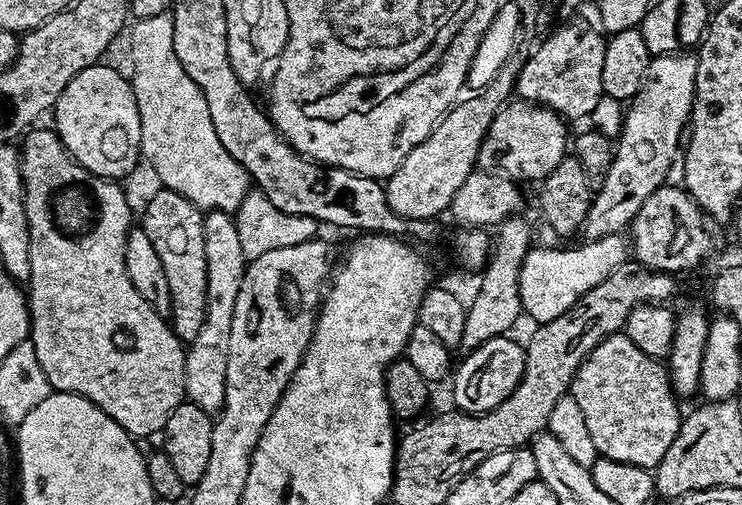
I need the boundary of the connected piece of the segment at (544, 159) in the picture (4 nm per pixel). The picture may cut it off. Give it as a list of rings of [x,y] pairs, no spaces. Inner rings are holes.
[[[509,99],[494,118],[494,122],[490,122],[486,138],[482,138],[482,146],[478,150],[476,159],[477,165],[484,170],[503,172],[517,182],[525,182],[524,180],[543,182],[550,174],[550,170],[554,170],[554,166],[558,166],[558,162],[562,162],[564,157],[569,155],[570,132],[568,136],[567,127],[569,128],[569,125],[564,117],[558,115],[553,108],[546,108],[543,104],[533,104],[530,100]]]

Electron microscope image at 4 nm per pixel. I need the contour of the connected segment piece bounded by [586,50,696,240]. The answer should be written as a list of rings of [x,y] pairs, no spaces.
[[[691,51],[671,52],[649,59],[646,78],[638,94],[627,105],[620,141],[617,139],[614,144],[610,174],[606,174],[606,182],[595,189],[592,205],[586,214],[589,237],[596,240],[623,233],[631,225],[634,214],[638,214],[642,202],[646,202],[654,190],[664,187],[672,163],[675,160],[677,163],[678,149],[690,124],[695,97],[696,58]]]

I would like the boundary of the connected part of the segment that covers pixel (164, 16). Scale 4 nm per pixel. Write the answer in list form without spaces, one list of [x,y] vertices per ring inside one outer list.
[[[171,11],[157,14],[155,18],[142,18],[136,20],[133,23],[132,28],[132,72],[130,71],[130,83],[134,90],[134,98],[138,102],[138,114],[140,115],[140,154],[141,157],[146,161],[150,167],[156,171],[156,176],[161,181],[159,182],[163,187],[169,188],[182,194],[186,199],[190,200],[196,208],[201,211],[209,212],[224,212],[228,215],[233,215],[238,206],[242,204],[242,199],[245,198],[246,194],[252,190],[252,181],[249,173],[246,171],[244,166],[240,162],[236,161],[233,156],[228,153],[223,147],[211,121],[211,115],[209,115],[209,109],[207,107],[206,100],[204,99],[203,93],[200,90],[198,84],[188,76],[187,72],[180,64],[178,56],[174,50],[174,18]]]

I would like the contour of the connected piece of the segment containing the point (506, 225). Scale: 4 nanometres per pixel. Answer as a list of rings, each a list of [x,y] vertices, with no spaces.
[[[519,215],[504,220],[495,229],[494,247],[491,249],[488,263],[483,269],[484,277],[480,280],[480,289],[476,292],[472,304],[467,305],[466,330],[462,330],[460,348],[471,350],[482,346],[482,342],[490,342],[490,338],[509,335],[516,324],[516,319],[521,319],[520,293],[522,291],[522,277],[520,267],[526,258],[533,243],[532,232],[528,224],[520,220]]]

